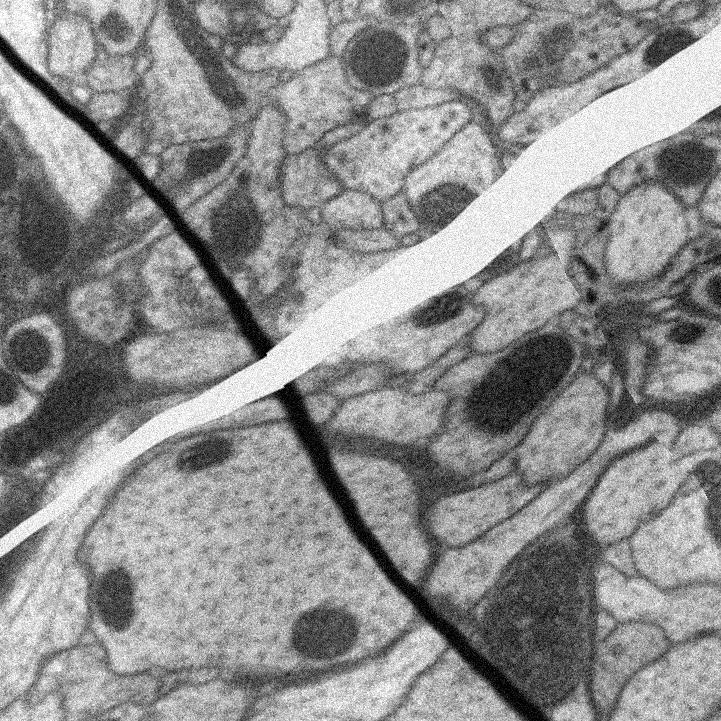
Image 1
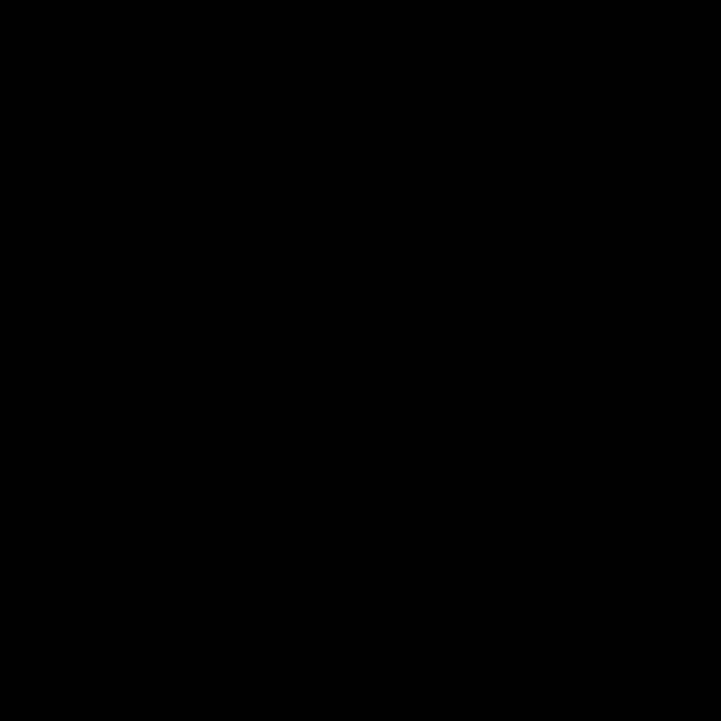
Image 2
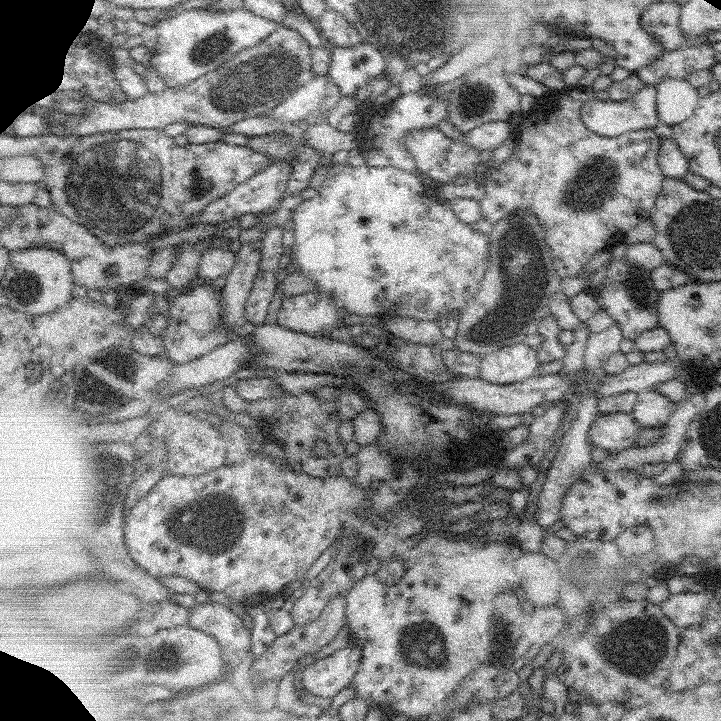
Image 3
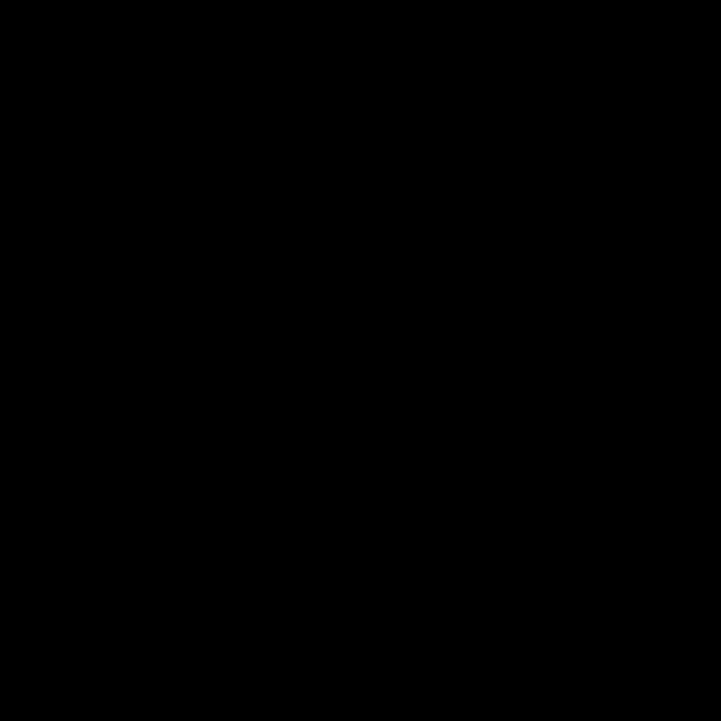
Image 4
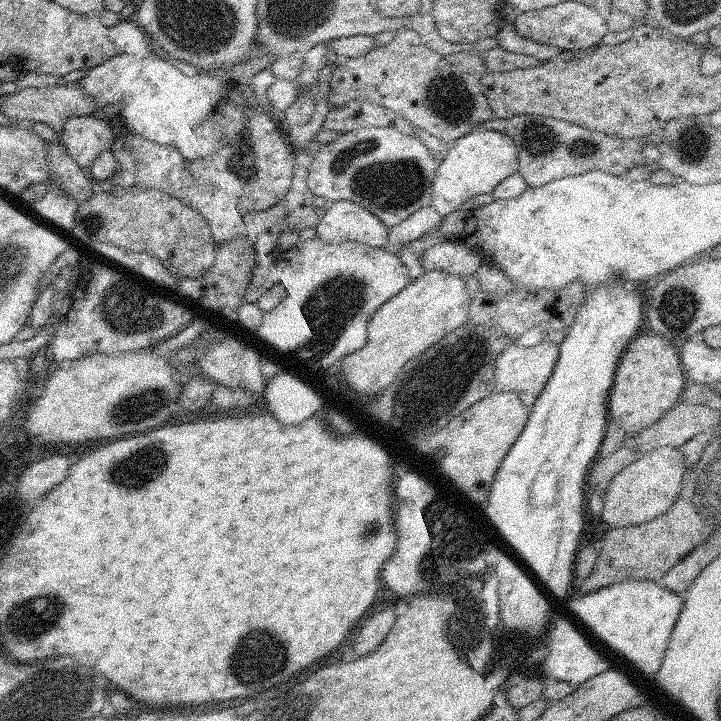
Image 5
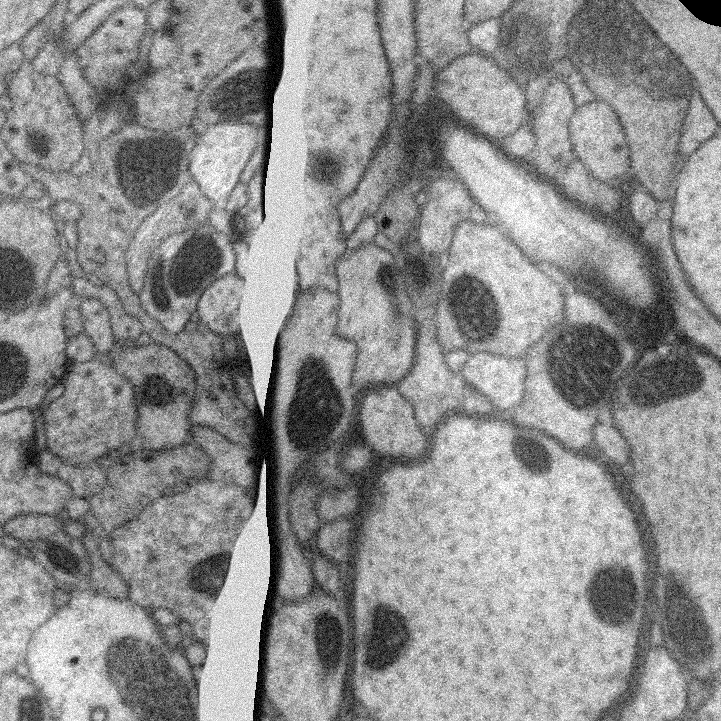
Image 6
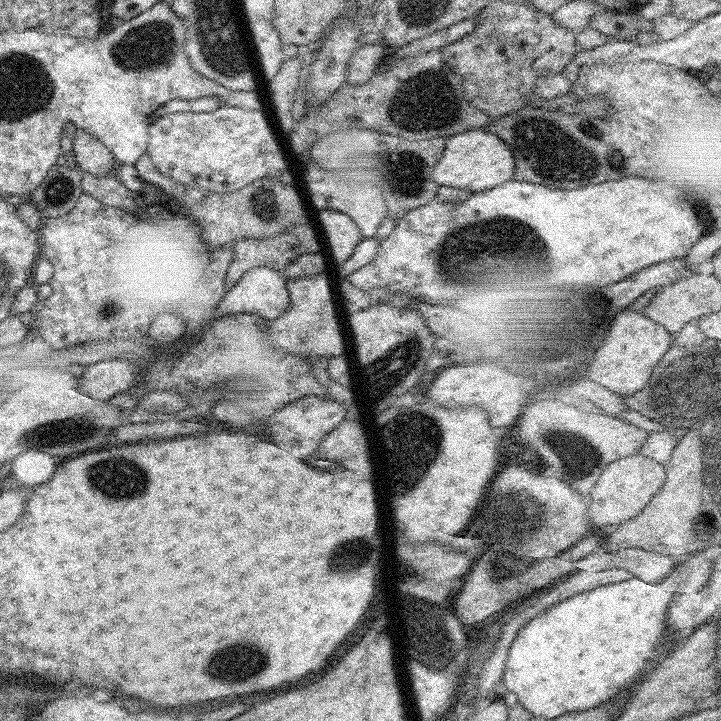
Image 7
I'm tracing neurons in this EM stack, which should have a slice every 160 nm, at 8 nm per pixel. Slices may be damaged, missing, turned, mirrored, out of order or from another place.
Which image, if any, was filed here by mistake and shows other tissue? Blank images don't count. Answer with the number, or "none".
3

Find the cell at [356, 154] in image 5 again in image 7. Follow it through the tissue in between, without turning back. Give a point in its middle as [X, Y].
[224, 151]

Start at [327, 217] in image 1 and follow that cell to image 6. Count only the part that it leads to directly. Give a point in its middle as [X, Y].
[222, 308]

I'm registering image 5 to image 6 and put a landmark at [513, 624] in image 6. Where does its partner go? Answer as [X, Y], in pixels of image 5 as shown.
[180, 590]

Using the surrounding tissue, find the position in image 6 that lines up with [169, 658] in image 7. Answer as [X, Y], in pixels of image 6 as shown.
[580, 670]

